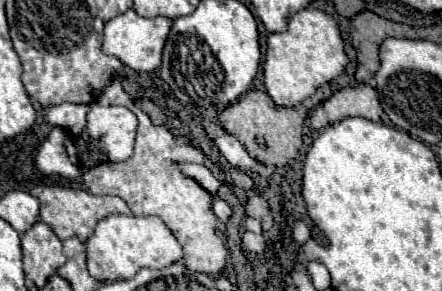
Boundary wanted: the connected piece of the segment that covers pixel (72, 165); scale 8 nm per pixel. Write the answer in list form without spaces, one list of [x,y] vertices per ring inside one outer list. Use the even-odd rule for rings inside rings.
[[[53,126],[45,144],[40,146],[35,162],[43,174],[61,174],[65,178],[77,178],[79,160],[69,130]]]

